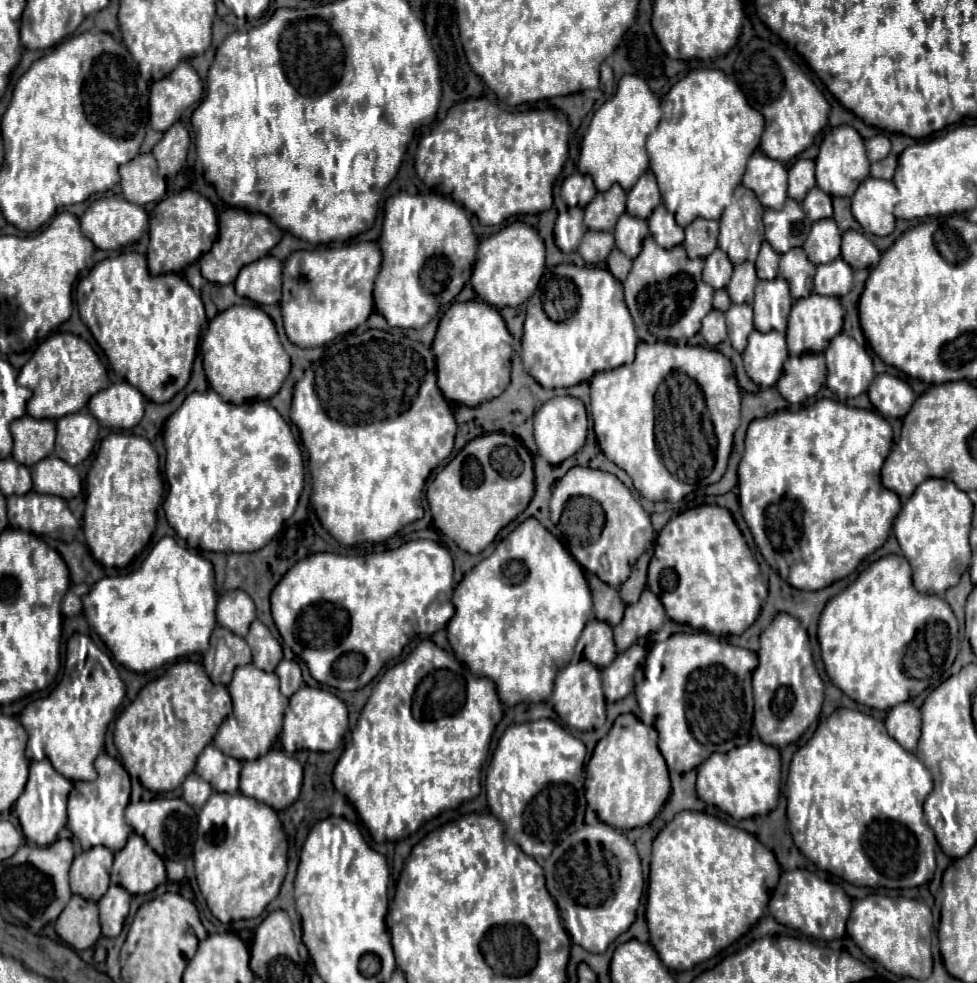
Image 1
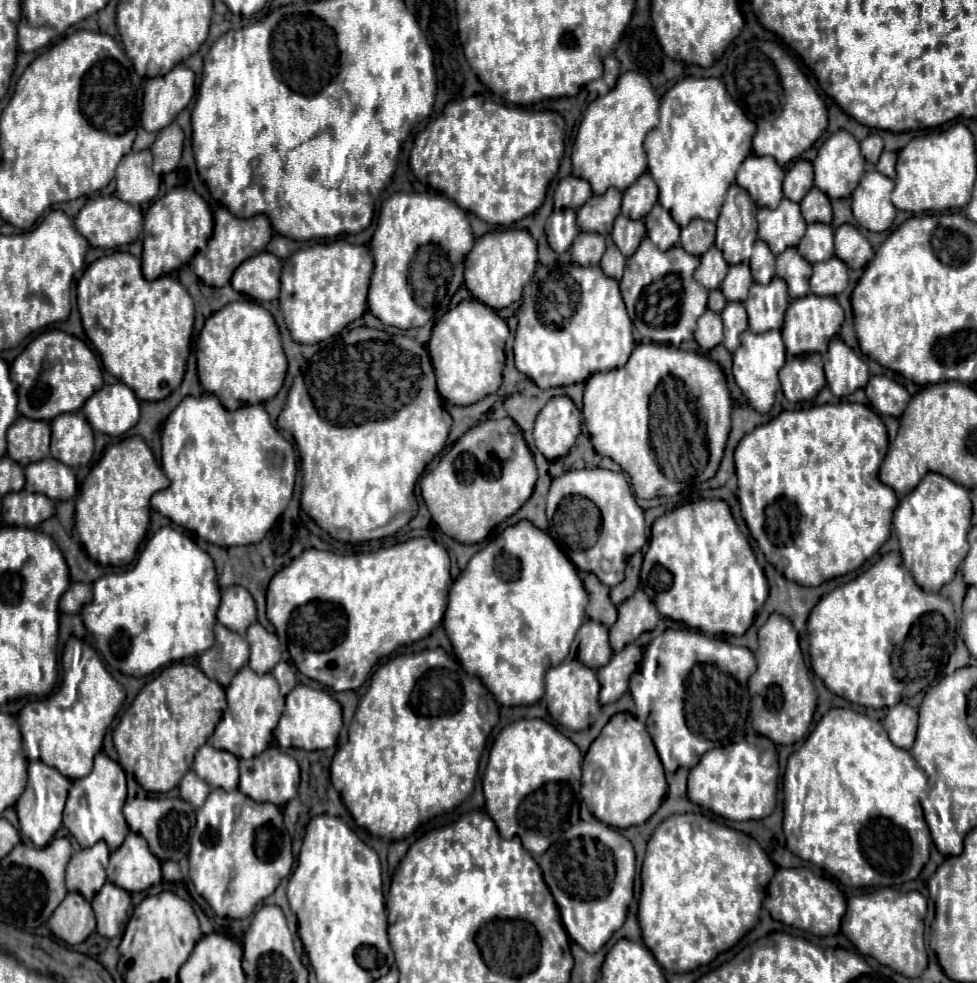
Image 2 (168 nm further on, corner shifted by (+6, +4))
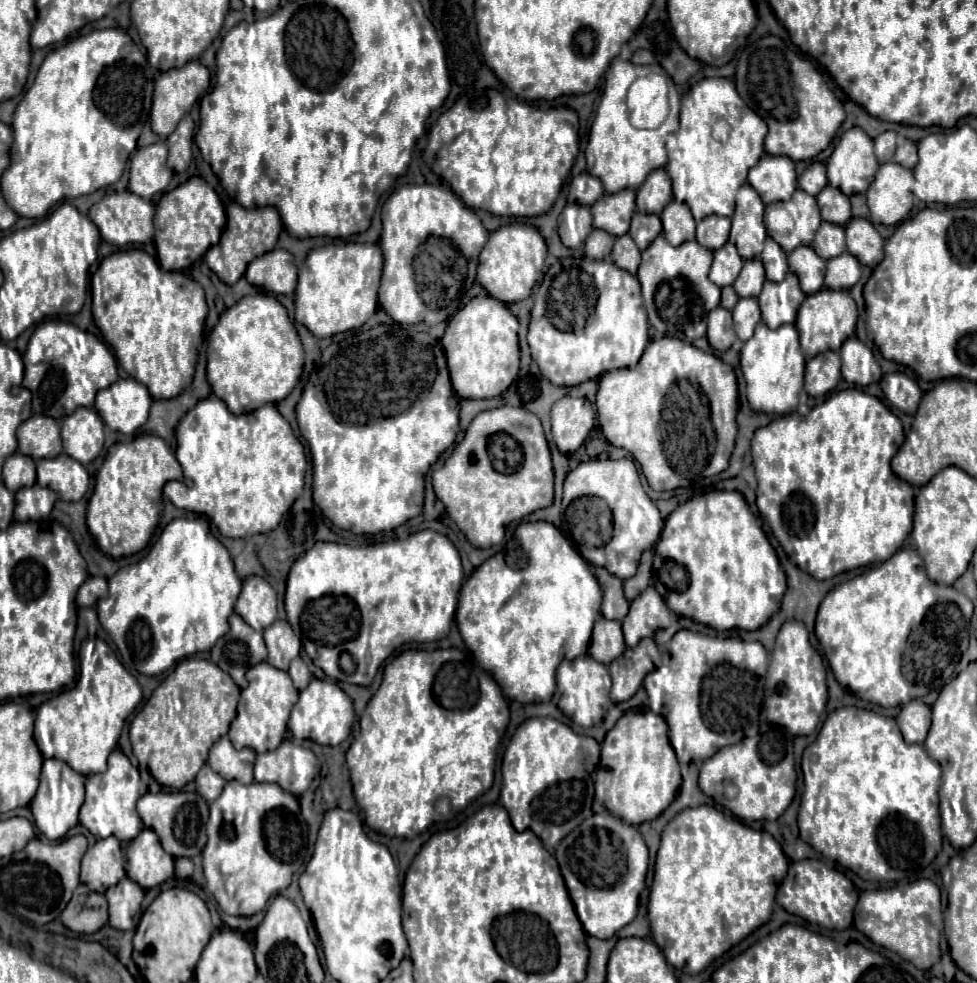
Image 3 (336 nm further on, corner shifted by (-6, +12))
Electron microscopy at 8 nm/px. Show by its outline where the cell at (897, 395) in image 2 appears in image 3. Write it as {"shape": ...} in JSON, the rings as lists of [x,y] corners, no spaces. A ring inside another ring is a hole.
{"shape":[[[889,373],[881,379],[881,389],[885,399],[905,415],[915,415],[923,391],[905,373]]]}

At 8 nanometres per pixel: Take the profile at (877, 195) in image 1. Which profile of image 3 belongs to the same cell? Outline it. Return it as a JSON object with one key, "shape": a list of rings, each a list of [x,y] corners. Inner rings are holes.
{"shape":[[[899,163],[881,165],[875,181],[867,189],[871,221],[881,225],[903,221],[913,207],[914,180],[913,169],[905,169]]]}

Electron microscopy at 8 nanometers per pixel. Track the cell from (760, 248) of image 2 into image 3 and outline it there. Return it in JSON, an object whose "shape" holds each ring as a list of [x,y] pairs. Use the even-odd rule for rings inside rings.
{"shape":[[[767,237],[767,241],[765,241],[765,249],[761,253],[761,261],[765,265],[765,273],[767,273],[769,281],[777,281],[779,283],[779,281],[785,279],[785,275],[789,271],[787,255],[771,237]]]}

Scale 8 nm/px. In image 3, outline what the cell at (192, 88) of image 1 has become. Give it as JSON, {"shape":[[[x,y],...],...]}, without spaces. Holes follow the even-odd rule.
{"shape":[[[191,61],[179,69],[171,69],[161,73],[161,77],[155,81],[155,91],[153,91],[153,107],[151,107],[151,129],[155,135],[159,137],[167,137],[171,135],[171,131],[175,131],[177,123],[181,121],[183,115],[187,115],[191,111],[191,107],[205,95],[205,91],[211,85],[211,77],[205,65],[201,65],[199,61]]]}

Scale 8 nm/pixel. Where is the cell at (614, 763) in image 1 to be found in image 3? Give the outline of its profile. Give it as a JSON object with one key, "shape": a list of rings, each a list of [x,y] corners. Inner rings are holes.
{"shape":[[[641,709],[626,712],[607,733],[601,745],[601,769],[593,775],[595,799],[615,817],[631,825],[639,825],[643,821],[657,819],[669,807],[679,791],[681,773],[667,737],[669,727],[665,719]]]}

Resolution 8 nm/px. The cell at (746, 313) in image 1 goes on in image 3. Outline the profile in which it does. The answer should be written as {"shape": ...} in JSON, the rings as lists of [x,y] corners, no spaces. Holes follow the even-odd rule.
{"shape":[[[739,299],[739,303],[733,309],[733,319],[735,319],[735,333],[741,341],[751,339],[755,325],[761,321],[759,305],[757,299]]]}

